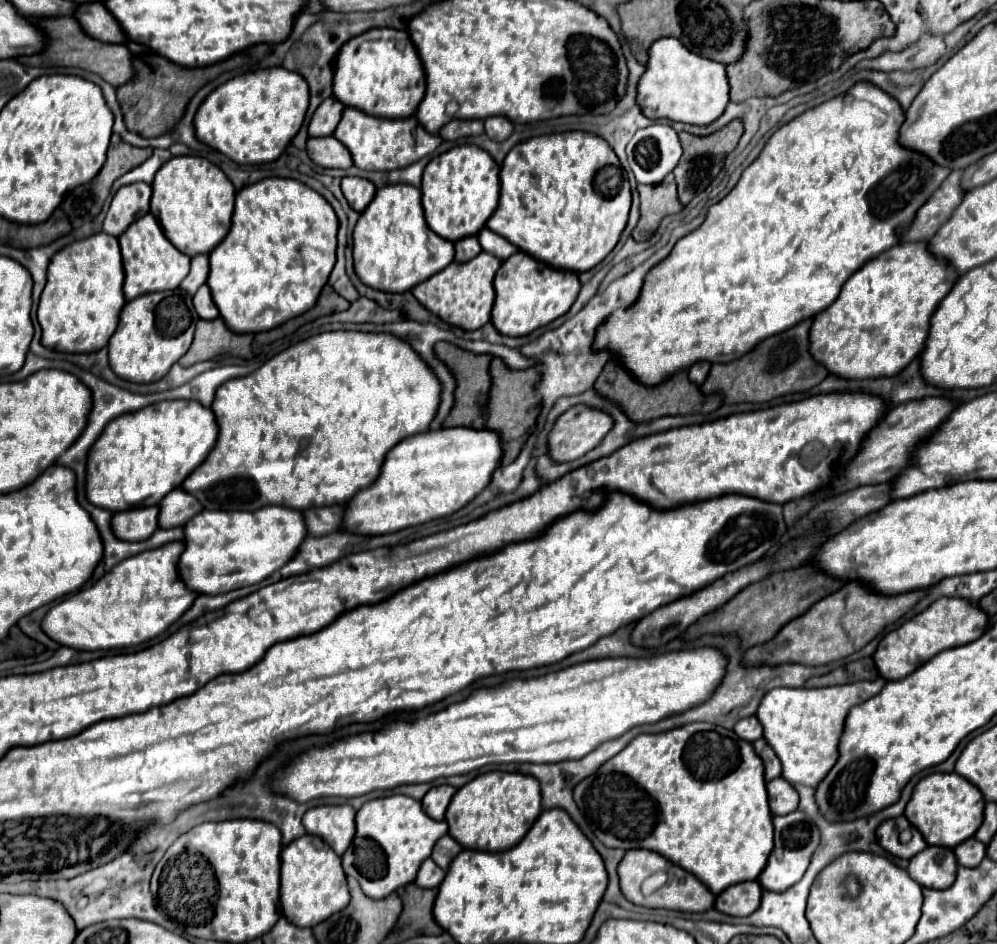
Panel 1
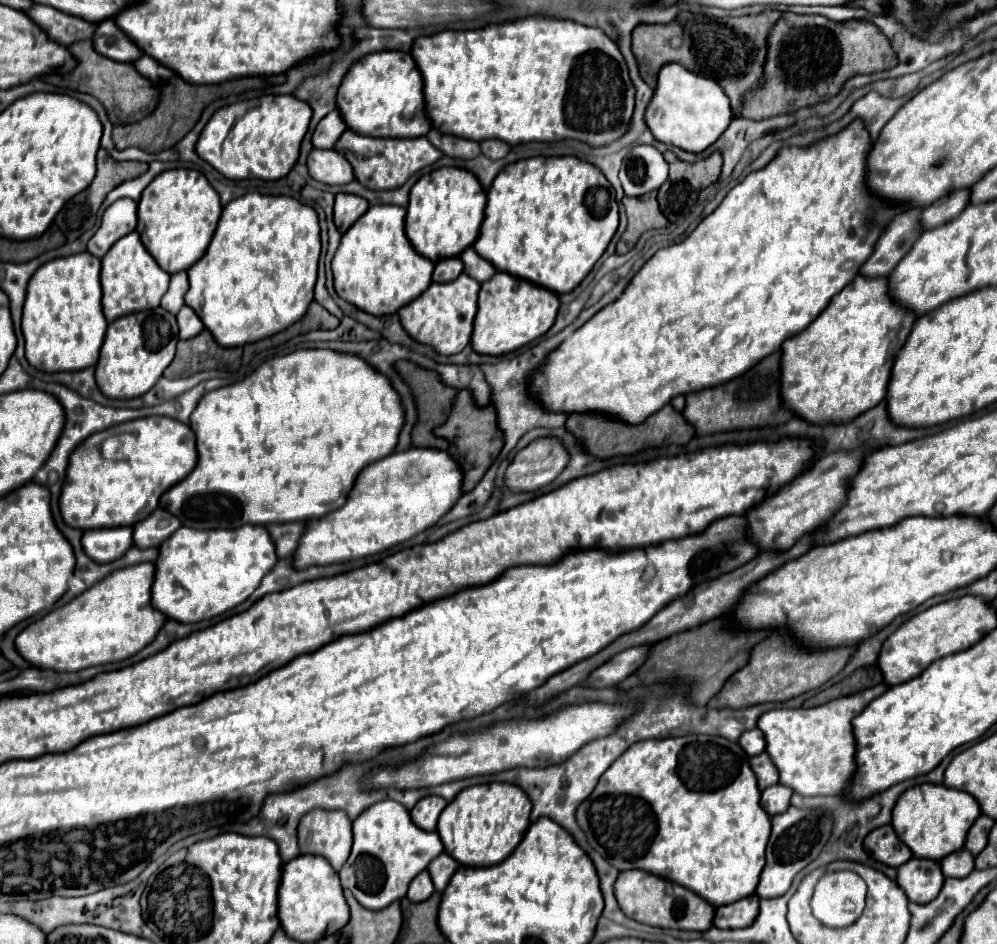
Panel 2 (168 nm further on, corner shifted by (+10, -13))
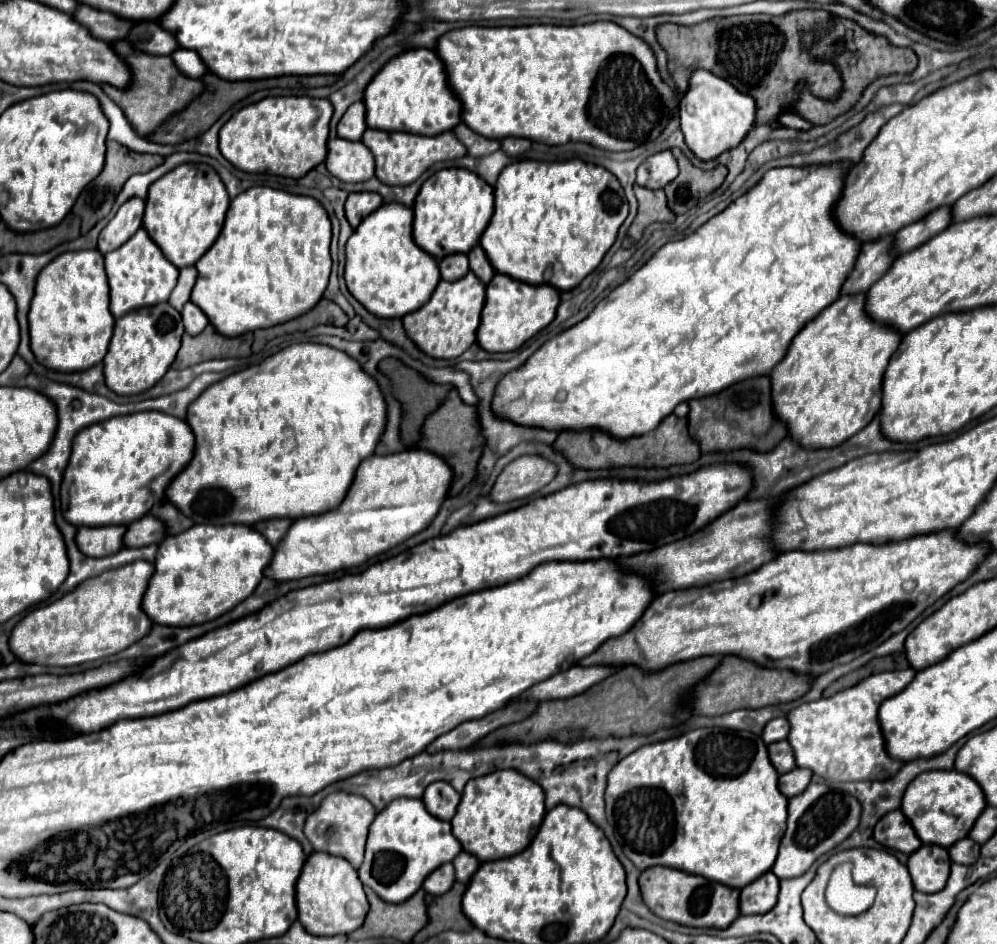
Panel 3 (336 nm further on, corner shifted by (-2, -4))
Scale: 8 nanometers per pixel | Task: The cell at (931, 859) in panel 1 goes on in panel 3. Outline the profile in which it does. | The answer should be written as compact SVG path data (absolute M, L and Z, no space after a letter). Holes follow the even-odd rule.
M923 845L915 855L909 855L907 867L917 891L935 893L941 891L949 879L951 859L945 847Z

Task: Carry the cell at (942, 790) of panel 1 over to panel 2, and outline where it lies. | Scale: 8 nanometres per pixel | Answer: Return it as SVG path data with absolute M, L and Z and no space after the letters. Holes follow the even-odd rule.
M919 784L907 788L895 808L893 808L893 828L897 836L911 848L917 858L941 860L943 856L963 848L967 832L971 824L981 814L979 804L971 798L971 794L961 790L951 790L943 784Z

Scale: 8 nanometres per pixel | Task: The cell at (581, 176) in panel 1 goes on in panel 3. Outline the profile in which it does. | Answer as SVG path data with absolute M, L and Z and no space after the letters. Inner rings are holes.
M523 159L523 161L515 161L511 165L507 165L499 179L497 179L497 185L495 185L495 213L493 213L493 219L487 227L487 231L481 235L481 245L485 247L487 251L487 257L491 257L491 261L495 263L495 269L499 273L505 273L505 275L511 275L513 279L523 279L525 283L551 283L553 287L557 287L559 291L567 291L567 289L573 289L577 287L603 259L603 255L611 249L611 245L615 243L617 239L617 231L619 227L623 225L627 217L627 199L623 195L623 187L619 183L619 179L609 173L605 167L599 167L599 165L593 165L593 163L585 163L581 159L569 159L569 161L553 161L553 163L545 163L545 161L533 161L533 159Z

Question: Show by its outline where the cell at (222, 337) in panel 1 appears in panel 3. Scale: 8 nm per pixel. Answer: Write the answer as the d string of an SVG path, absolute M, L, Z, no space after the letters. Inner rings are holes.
M207 325L199 335L183 337L183 345L173 363L173 369L187 369L191 365L223 359L223 357L247 357L251 353L251 335L243 337L223 337L213 325Z

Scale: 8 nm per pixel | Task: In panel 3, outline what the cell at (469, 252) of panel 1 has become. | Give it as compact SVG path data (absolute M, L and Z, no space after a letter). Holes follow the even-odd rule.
M463 253L447 255L445 259L439 261L439 269L441 269L441 279L447 279L447 281L461 279L461 277L467 275L467 271L469 271L467 255L463 255Z

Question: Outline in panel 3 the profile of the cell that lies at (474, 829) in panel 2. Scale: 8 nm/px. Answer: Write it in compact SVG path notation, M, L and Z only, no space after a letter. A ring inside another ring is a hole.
M503 769L467 783L451 825L465 851L471 851L479 861L495 861L523 851L535 837L543 817L543 789L515 769Z

